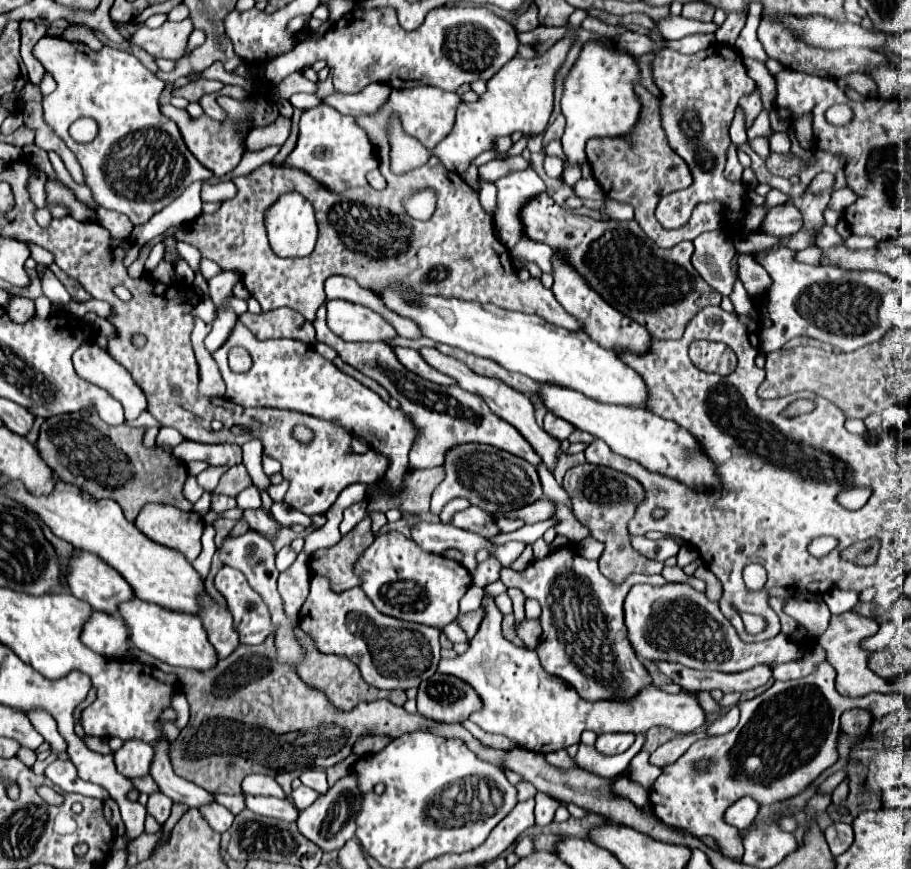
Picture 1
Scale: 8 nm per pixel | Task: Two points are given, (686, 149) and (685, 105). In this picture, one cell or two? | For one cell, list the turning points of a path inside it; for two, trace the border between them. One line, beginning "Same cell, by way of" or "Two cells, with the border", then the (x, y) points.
Same cell, by way of (696, 127)

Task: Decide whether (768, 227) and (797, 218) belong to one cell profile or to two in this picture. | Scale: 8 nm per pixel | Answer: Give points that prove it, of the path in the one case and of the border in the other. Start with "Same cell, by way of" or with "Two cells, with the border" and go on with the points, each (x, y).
Same cell, by way of (771, 219)

